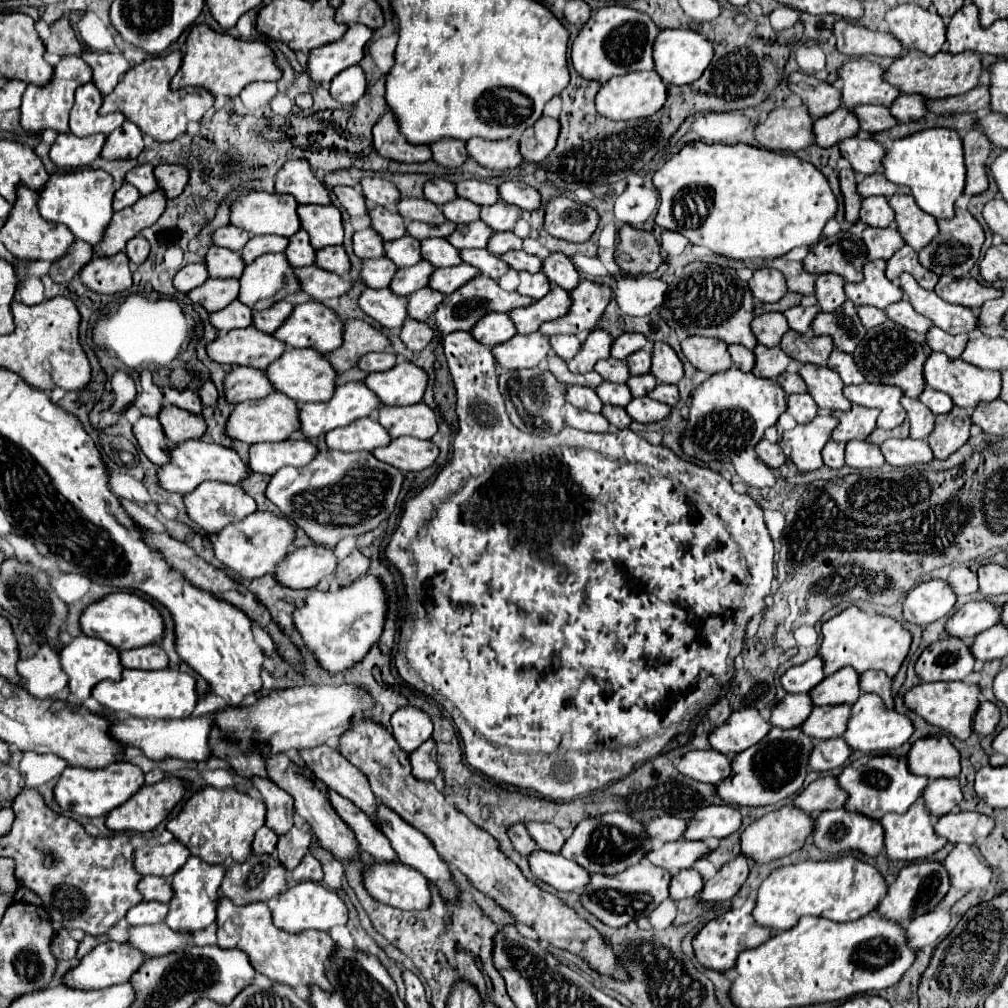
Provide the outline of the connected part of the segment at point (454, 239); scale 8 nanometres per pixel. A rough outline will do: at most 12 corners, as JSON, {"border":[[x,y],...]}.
{"border":[[480,220],[456,226],[446,240],[458,250],[486,248],[492,230]]}

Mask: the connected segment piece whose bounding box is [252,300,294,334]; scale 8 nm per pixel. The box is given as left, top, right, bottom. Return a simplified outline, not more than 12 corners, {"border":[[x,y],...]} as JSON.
{"border":[[290,300],[254,312],[254,328],[272,334],[292,312]]}

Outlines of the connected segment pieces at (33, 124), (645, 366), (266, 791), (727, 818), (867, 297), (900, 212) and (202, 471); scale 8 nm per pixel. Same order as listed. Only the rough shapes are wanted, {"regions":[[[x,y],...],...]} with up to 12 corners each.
{"regions":[[[62,56],[48,84],[28,84],[22,128],[68,132],[74,92],[92,80],[80,56]],[[650,352],[626,358],[632,376],[650,372]],[[252,778],[266,804],[266,826],[292,828],[292,796],[272,780]],[[700,808],[686,840],[726,838],[742,826],[738,808]],[[886,262],[864,264],[864,280],[846,282],[856,306],[884,310],[902,288],[884,276]],[[912,196],[888,204],[904,244],[916,252],[938,234],[934,216]],[[202,440],[170,450],[158,484],[188,494],[204,480],[240,484],[248,466]]]}

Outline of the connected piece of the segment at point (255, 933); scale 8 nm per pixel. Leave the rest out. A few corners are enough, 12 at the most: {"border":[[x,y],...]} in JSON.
{"border":[[218,902],[218,946],[274,982],[332,992],[328,932],[292,936],[268,904]]}

